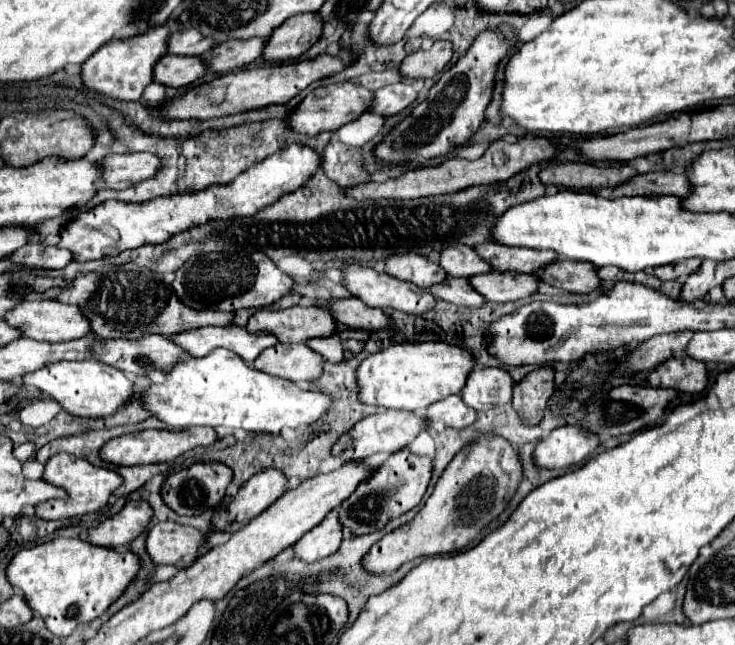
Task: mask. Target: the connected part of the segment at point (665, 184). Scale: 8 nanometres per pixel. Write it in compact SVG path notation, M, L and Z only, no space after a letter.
M649 172L637 174L625 184L617 188L601 188L597 190L603 198L623 198L623 196L649 196L649 194L689 194L689 174L671 174L671 172Z

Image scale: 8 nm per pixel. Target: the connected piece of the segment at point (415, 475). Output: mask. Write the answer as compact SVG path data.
M407 448L395 452L385 460L381 468L377 468L365 482L357 486L357 490L339 506L339 522L341 528L351 530L351 534L363 536L381 530L391 518L397 518L411 508L415 508L431 480L431 458L415 456Z

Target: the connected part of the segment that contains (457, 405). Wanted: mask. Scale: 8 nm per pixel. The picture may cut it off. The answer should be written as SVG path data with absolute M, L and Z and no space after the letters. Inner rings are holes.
M449 396L441 402L435 402L433 406L427 408L425 416L429 418L429 424L443 422L445 426L451 426L457 430L467 428L477 420L477 412L471 406L465 406L461 396Z

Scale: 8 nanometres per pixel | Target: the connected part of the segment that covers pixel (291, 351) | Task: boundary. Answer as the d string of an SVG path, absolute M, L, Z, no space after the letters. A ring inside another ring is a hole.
M277 344L259 354L255 368L293 382L313 382L323 374L323 358L307 344Z

